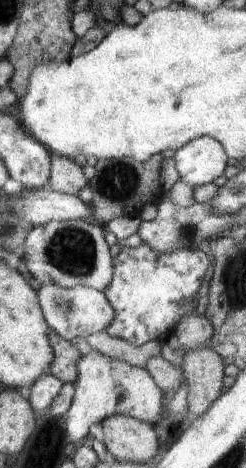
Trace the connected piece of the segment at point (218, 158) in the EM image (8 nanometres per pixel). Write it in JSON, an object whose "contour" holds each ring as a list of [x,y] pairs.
{"contour":[[[208,135],[190,140],[174,154],[179,179],[193,189],[222,176],[227,160],[222,144]]]}

